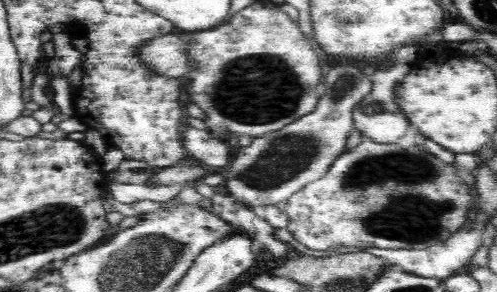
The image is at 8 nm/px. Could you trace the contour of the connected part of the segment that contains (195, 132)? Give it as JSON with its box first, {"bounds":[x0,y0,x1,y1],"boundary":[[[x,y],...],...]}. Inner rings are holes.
{"bounds":[179,124,230,171],"boundary":[[[182,124],[179,132],[188,153],[198,161],[208,163],[207,166],[212,171],[224,168],[226,163],[230,163],[230,147],[214,139],[208,131]]]}

